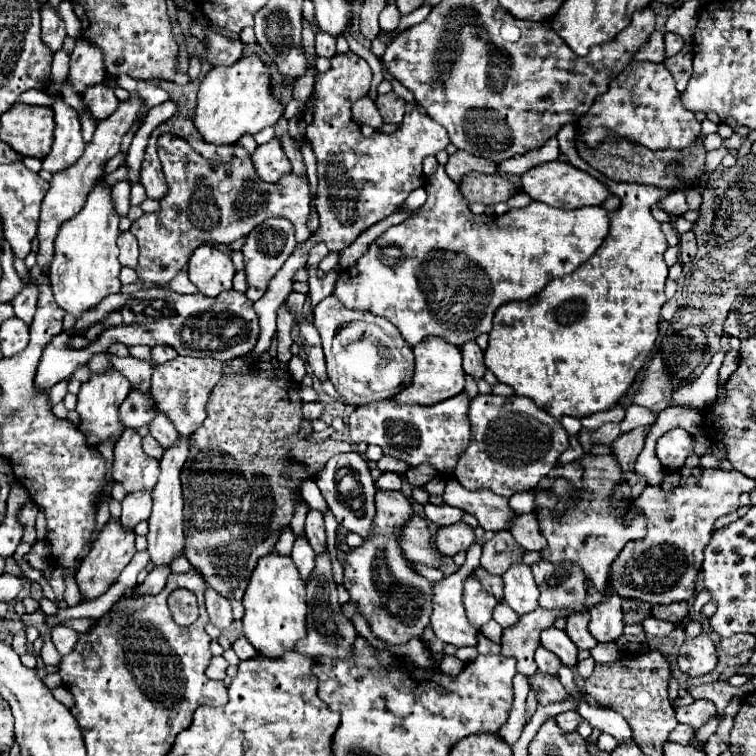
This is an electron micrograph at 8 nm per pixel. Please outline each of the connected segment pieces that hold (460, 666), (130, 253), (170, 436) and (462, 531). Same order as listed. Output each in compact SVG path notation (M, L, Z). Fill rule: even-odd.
M450 655L450 657L444 657L440 669L448 675L458 675L458 671L464 671L464 663L458 661L454 655Z
M130 231L122 232L117 240L119 247L119 261L124 267L130 267L130 269L136 269L139 258L139 246L137 239L132 235Z
M158 411L158 415L156 415L156 419L150 423L150 435L158 441L158 445L160 445L162 449L174 447L174 445L176 445L176 439L178 439L174 425L172 425L170 419L168 419L164 413L160 413L160 411Z
M456 523L452 527L438 529L438 537L436 537L434 545L442 555L454 557L460 551L468 551L468 547L472 543L476 543L474 529L468 527L466 523Z

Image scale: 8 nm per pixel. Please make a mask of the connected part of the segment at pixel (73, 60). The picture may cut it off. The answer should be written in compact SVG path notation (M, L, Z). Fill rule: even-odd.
M78 39L76 49L70 57L70 71L66 81L78 95L82 95L88 87L102 83L104 75L106 73L104 73L102 51L98 47L92 47L84 39Z

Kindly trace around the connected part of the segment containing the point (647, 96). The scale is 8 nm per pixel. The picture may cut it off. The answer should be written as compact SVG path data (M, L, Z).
M650 61L628 63L628 67L610 83L610 89L604 95L596 97L596 103L590 107L584 119L588 121L588 129L580 127L578 131L580 131L580 141L584 141L588 147L596 147L606 137L614 135L636 141L648 149L684 149L690 147L700 137L700 123L694 117L694 113L680 103L680 93L674 87L674 79L670 71L662 63L650 63Z

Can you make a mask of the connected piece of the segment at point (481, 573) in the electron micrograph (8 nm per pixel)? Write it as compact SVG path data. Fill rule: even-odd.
M476 567L476 571L474 571L474 575L480 579L480 583L482 583L482 587L492 595L492 597L496 597L498 601L502 601L504 599L504 591L502 591L502 577L496 577L496 575L490 575L488 571L484 571L482 567Z

